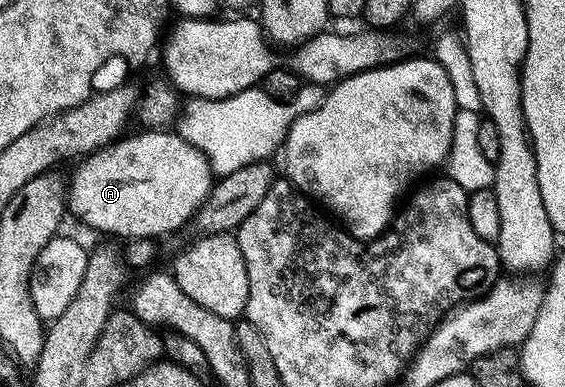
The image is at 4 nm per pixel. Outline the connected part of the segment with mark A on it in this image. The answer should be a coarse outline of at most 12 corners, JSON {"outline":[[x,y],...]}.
{"outline":[[176,131],[87,154],[66,209],[100,235],[160,239],[214,174]]}

